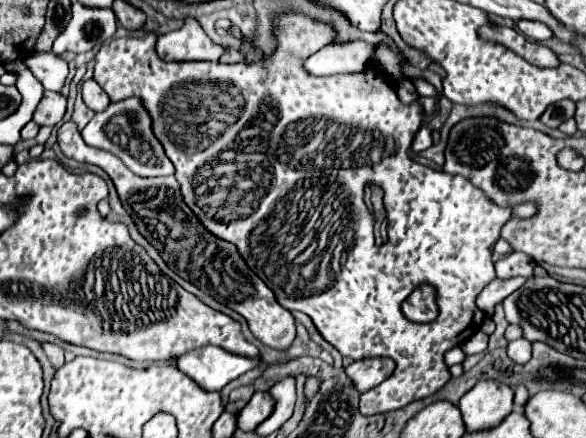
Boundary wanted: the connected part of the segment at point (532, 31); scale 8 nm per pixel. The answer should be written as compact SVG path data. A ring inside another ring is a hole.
M519 21L517 29L523 35L527 35L531 39L537 39L537 41L545 41L545 39L553 37L553 31L545 23L541 23L541 21Z

